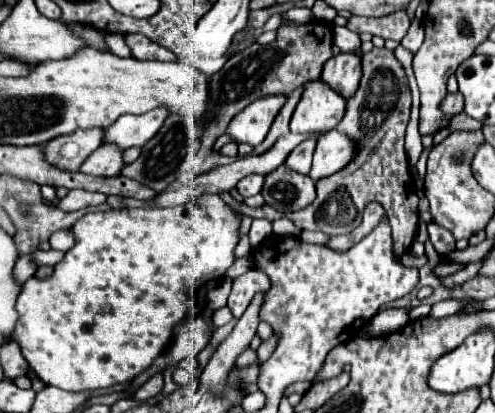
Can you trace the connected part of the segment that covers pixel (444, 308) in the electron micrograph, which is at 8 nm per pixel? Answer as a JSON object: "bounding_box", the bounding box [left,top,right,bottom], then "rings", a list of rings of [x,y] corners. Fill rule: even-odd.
{"bounding_box":[429,300,471,318],"rings":[[[443,300],[443,302],[437,302],[437,304],[431,308],[429,316],[431,316],[431,318],[451,316],[451,314],[459,312],[461,308],[465,308],[469,302],[471,302],[471,300]]]}

